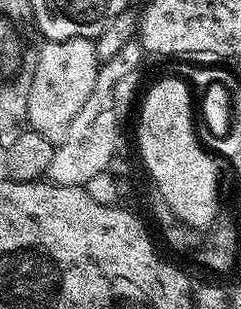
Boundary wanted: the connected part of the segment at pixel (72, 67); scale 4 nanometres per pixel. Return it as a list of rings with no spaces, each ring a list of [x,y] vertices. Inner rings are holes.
[[[65,39],[46,41],[37,48],[32,87],[28,89],[26,122],[29,130],[52,141],[65,137],[72,119],[80,112],[96,83],[100,60],[94,45],[94,39]]]

